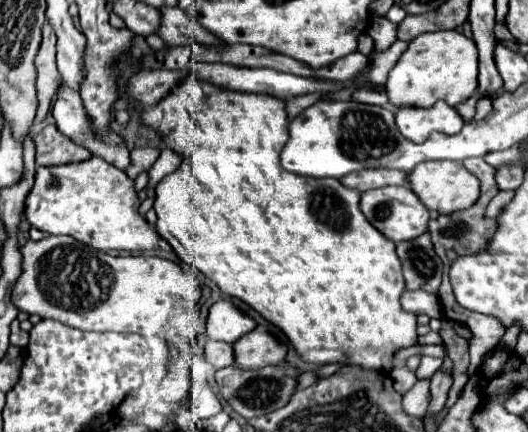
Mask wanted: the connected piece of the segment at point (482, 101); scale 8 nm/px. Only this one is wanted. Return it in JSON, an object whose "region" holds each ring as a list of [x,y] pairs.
{"region":[[[480,97],[480,99],[478,99],[478,107],[476,107],[476,115],[474,115],[472,121],[480,121],[480,119],[484,119],[490,111],[492,111],[492,99],[488,99],[488,97]]]}

